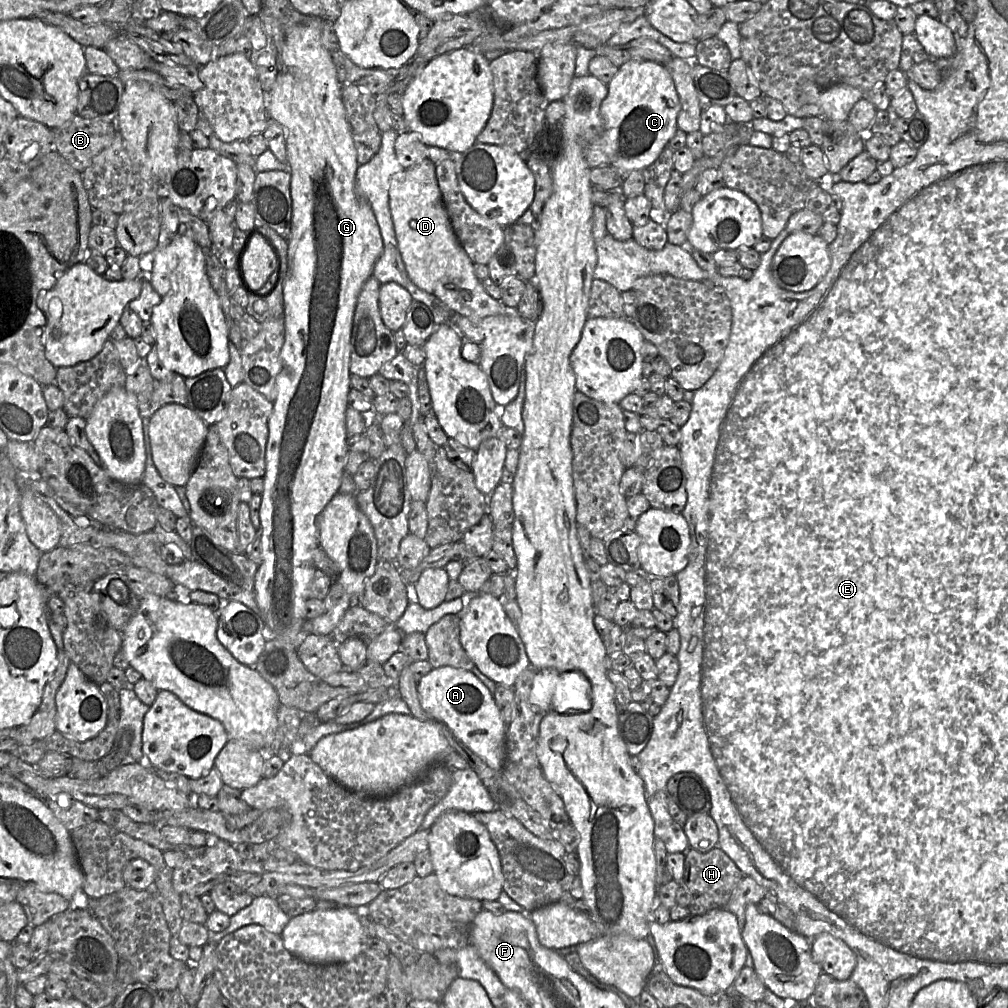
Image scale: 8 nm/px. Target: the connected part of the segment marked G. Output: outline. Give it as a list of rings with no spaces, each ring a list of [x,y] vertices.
[[[303,24],[293,25],[289,32],[285,34],[282,69],[277,73],[273,88],[269,92],[267,108],[269,117],[278,121],[285,131],[287,162],[291,168],[292,227],[288,242],[287,275],[283,288],[285,341],[282,347],[282,368],[276,378],[277,397],[273,402],[273,410],[268,421],[266,467],[263,477],[264,491],[260,507],[262,562],[258,566],[255,575],[253,591],[262,619],[265,622],[264,636],[266,640],[276,639],[284,641],[297,648],[301,643],[300,632],[306,621],[306,602],[309,599],[309,586],[317,570],[314,565],[314,555],[315,550],[320,547],[319,518],[326,505],[339,491],[345,460],[349,451],[345,411],[348,407],[348,393],[351,389],[350,353],[354,310],[358,295],[366,280],[373,275],[374,265],[383,252],[383,239],[373,210],[370,204],[356,190],[356,172],[359,163],[353,142],[352,128],[348,122],[342,100],[342,85],[338,79],[337,70],[331,55],[322,43],[320,31]]]

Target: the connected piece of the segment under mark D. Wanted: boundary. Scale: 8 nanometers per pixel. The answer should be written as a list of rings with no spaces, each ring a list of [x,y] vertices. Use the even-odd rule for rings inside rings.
[[[429,158],[395,173],[390,179],[389,207],[398,248],[411,281],[433,294],[451,310],[468,319],[516,312],[492,298],[474,273],[471,261],[452,228],[436,178],[436,164]]]

